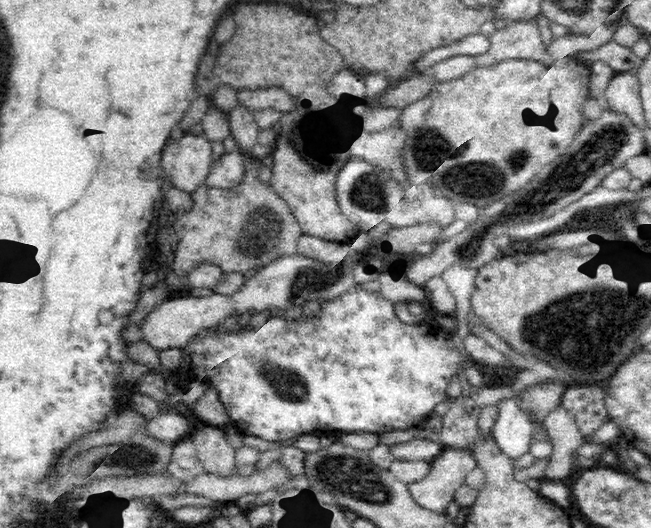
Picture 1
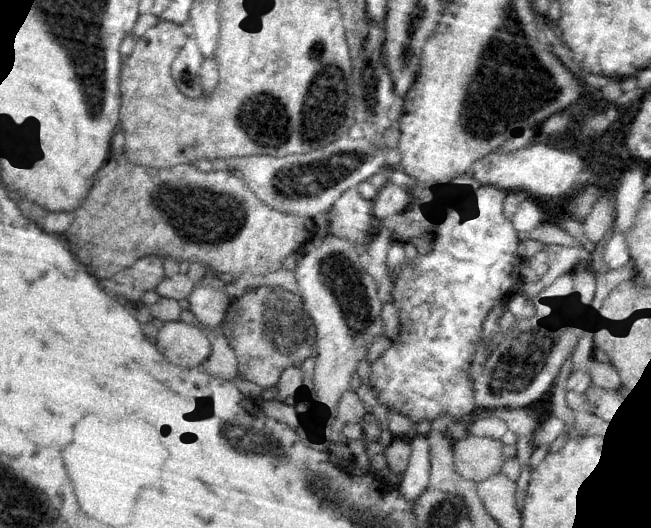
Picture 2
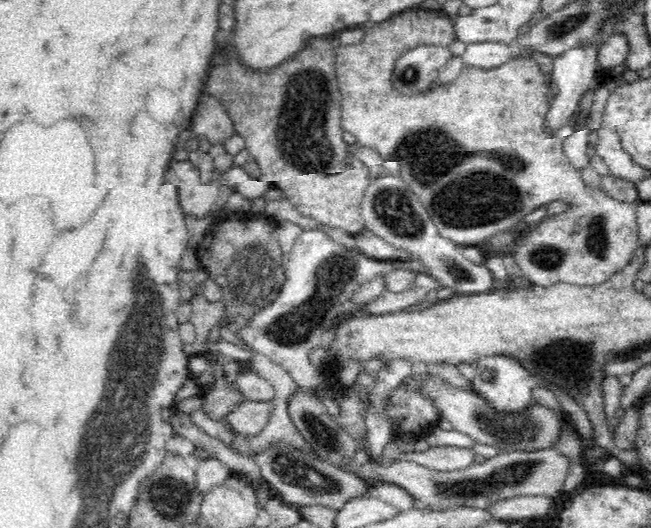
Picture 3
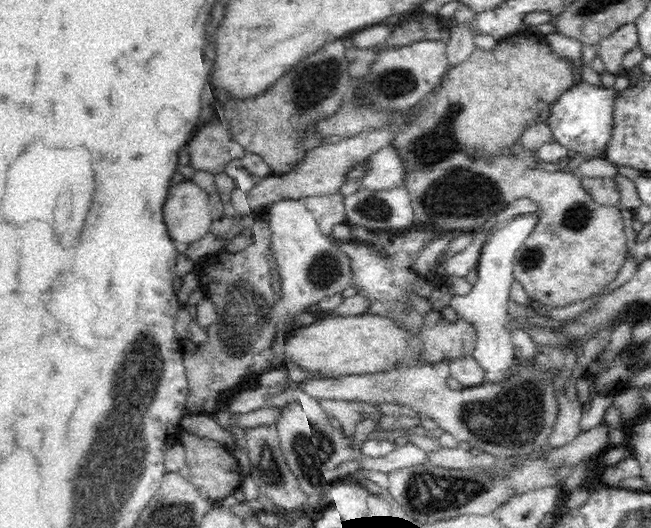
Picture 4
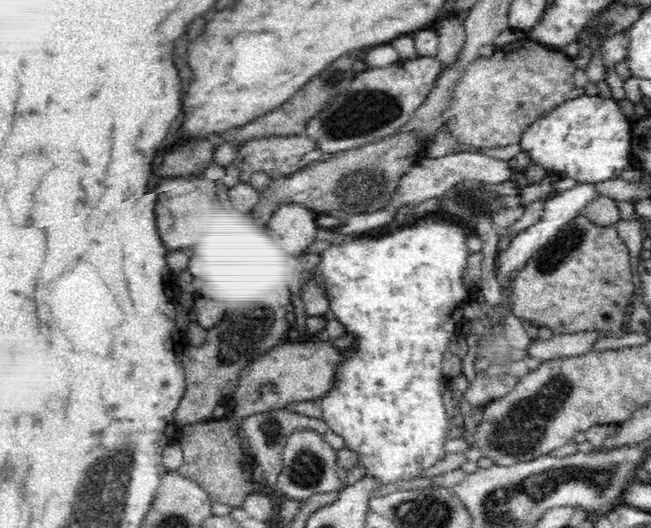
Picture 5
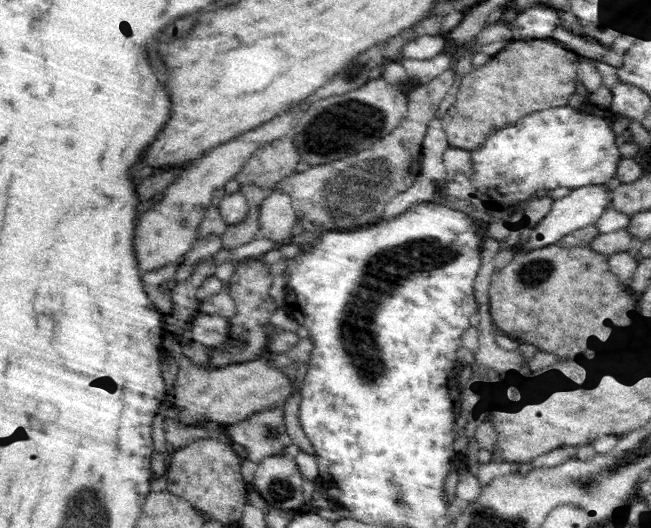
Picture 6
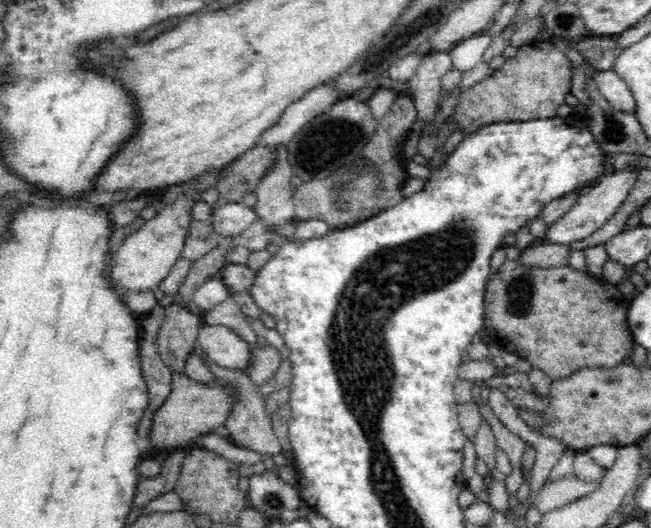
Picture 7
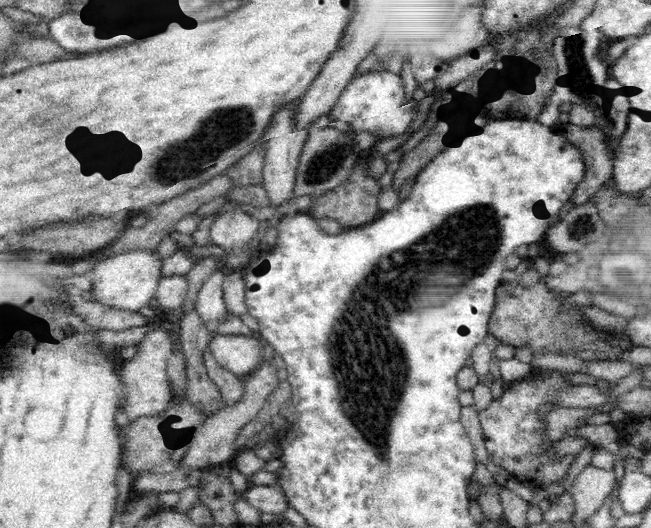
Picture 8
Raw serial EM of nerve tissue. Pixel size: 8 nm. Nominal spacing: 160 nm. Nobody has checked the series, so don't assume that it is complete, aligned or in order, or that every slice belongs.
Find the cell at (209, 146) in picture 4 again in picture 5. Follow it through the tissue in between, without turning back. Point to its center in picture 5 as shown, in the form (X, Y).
(190, 159)

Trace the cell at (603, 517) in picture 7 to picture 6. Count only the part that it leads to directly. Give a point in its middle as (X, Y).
(567, 520)

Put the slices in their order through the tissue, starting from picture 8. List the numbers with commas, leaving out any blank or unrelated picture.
8, 7, 6, 5, 4, 3, 2, 1

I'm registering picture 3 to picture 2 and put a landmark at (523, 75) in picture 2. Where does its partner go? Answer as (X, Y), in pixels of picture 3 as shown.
(589, 360)

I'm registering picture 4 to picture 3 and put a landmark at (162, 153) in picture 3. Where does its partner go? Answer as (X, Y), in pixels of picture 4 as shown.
(173, 162)

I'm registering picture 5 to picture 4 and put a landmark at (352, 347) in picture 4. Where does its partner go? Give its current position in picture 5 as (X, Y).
(361, 356)

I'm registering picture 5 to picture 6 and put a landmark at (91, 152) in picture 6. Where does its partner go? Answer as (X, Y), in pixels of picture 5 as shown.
(85, 153)

